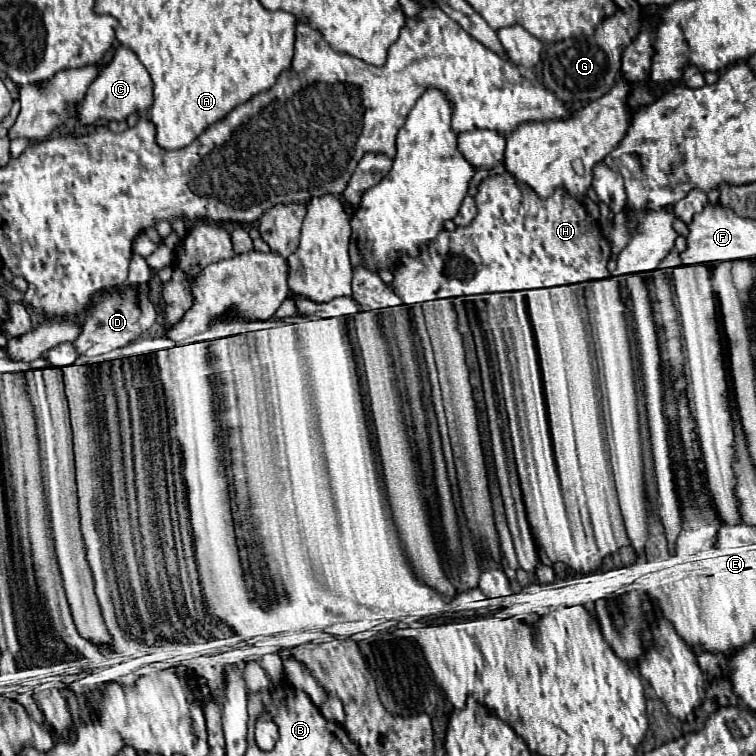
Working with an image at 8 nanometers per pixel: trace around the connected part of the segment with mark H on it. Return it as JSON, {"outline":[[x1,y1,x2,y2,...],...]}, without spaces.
{"outline":[[504,172,488,176,478,186,474,200,478,214,466,228,456,228,454,232,442,230,436,240,422,248,418,258,402,258,402,266,394,270,392,290,404,300,404,304,464,295,548,288,610,276,606,268,610,260,610,243,602,235,600,226,594,226,594,220,586,214,582,202,566,196,562,190,556,190,550,198,542,200,530,186]]}

